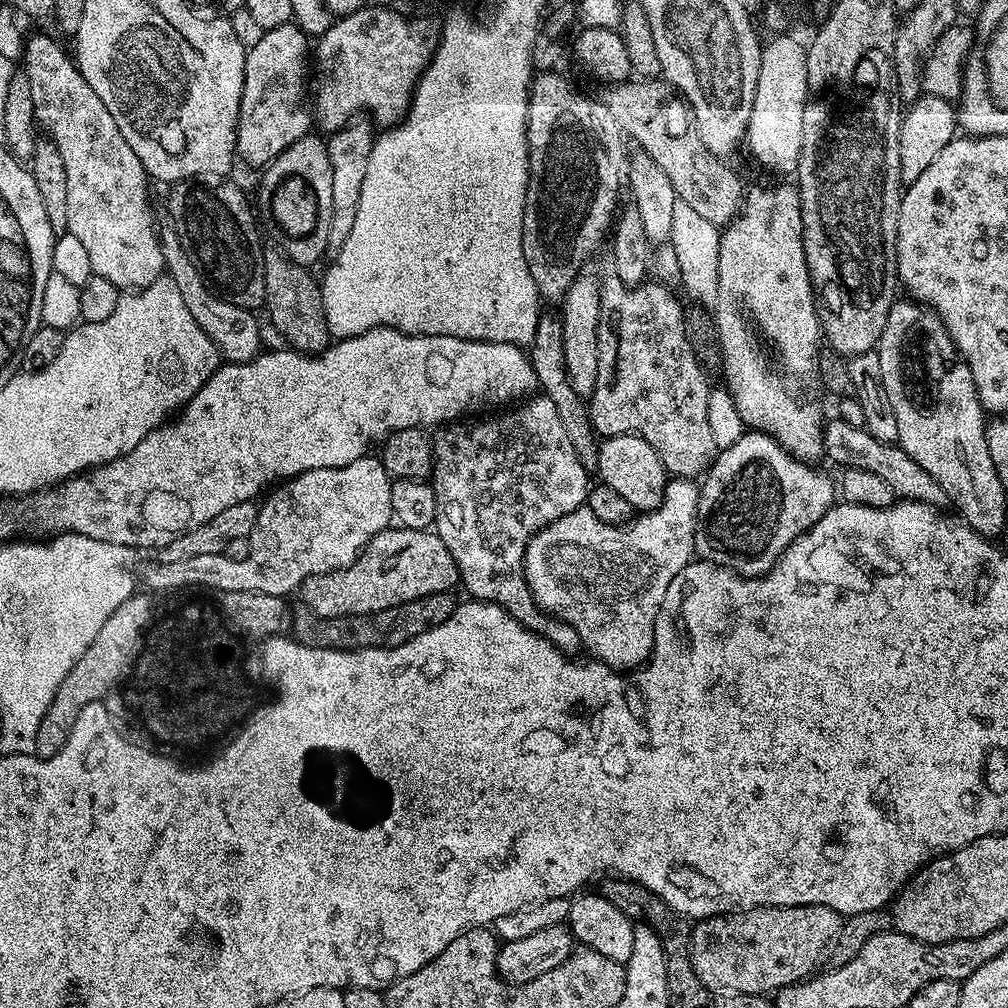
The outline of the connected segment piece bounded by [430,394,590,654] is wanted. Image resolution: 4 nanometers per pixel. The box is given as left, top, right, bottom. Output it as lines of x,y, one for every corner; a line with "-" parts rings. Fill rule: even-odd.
545,394
537,395
535,398
529,399
527,402
521,403
519,406
513,407
505,416
500,416
497,420
484,420
481,424
468,424
465,428
456,428
460,426
448,426
443,429
444,433
434,440
434,467
430,477
432,489
436,495
438,502
438,510
436,511
436,523
434,531
437,536
442,538
442,542
446,542
448,549
454,554
456,563
460,565
460,575
462,579
462,588
468,591
467,595
473,600
484,600
488,604
496,604
500,608
505,608
515,620
545,636
551,641
556,648
566,654
575,653
575,648
581,647
582,641
580,635
574,630
574,626
570,626
564,620
558,620
551,612
544,611
537,604
532,596
532,587
528,585
528,578
524,573
524,556
527,554
528,544
532,541
532,537
552,527
557,520
561,520
566,514
570,514
575,508
581,507
588,499
588,490
590,487
590,479
588,480
589,469
579,460
579,454
572,445
572,439
568,434
568,428
564,425
562,417
558,414
558,410
554,406
554,402

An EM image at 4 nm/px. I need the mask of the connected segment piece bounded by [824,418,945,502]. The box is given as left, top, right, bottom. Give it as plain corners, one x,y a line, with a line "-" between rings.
833,418
831,421
829,419
824,434
824,446
830,456
832,452
834,459
842,459
845,452
852,459
849,461
855,467
878,474
878,478
882,478
882,482
886,482
886,486
890,486
890,490
894,490
897,498
925,502
940,502
945,499
942,486
938,486
938,482
934,482
934,478
930,478
930,474
926,474
926,470
922,470
922,466
918,466
918,462
914,462
910,458
910,454
906,454
906,450
900,448
899,443
882,442
878,438
874,438
874,434
867,427
855,428
845,420

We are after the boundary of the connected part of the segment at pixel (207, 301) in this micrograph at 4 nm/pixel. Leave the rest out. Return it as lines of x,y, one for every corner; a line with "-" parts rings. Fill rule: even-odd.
165,226
164,229
160,228
158,237
168,278
174,281
186,308
190,314
194,315
194,320
198,322
198,326
201,326
202,330
206,330
208,336
215,342
221,355
229,363
240,363
257,355
261,345
259,346
260,330
253,317
255,315
249,309
226,302
211,289
204,276
185,254
175,228
171,226

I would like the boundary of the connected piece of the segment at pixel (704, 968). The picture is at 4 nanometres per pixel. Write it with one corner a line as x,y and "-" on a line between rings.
799,904
793,908
749,908
735,914
711,916
695,925
690,936
692,968
699,980
713,994
723,996
775,993
788,984
797,984
821,967
824,955
836,944
840,936
840,913
824,904

